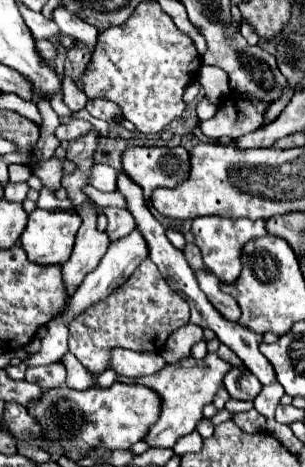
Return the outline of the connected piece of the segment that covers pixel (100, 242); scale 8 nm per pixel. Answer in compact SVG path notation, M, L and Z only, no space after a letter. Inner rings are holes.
M86 201L86 205L80 205L76 209L82 217L82 227L76 235L76 245L72 251L72 257L62 265L62 275L68 293L72 295L76 287L82 283L86 273L98 265L98 261L104 257L110 245L110 239L106 232L96 229L96 219L102 213L102 209L94 201Z

